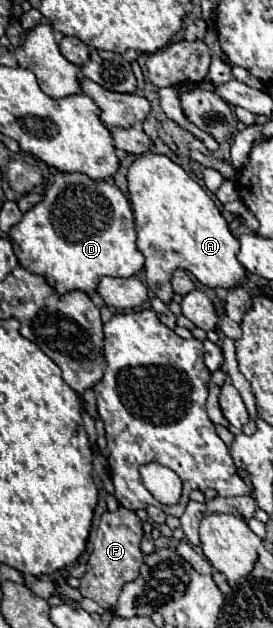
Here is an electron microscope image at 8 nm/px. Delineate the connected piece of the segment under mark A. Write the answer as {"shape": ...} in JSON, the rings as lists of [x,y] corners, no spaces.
{"shape":[[[145,153],[129,165],[127,189],[135,215],[137,249],[145,255],[147,285],[161,301],[167,303],[173,297],[169,279],[175,269],[191,271],[211,289],[231,289],[247,279],[243,265],[235,257],[239,241],[231,235],[213,199],[183,167],[165,155]]]}

